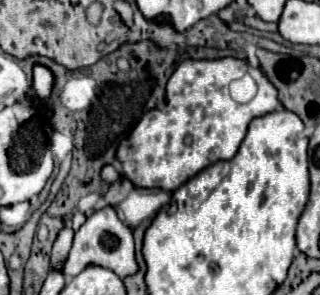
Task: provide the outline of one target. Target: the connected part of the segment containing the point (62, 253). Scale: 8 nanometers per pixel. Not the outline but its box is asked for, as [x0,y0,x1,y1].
[50,226,74,270]

